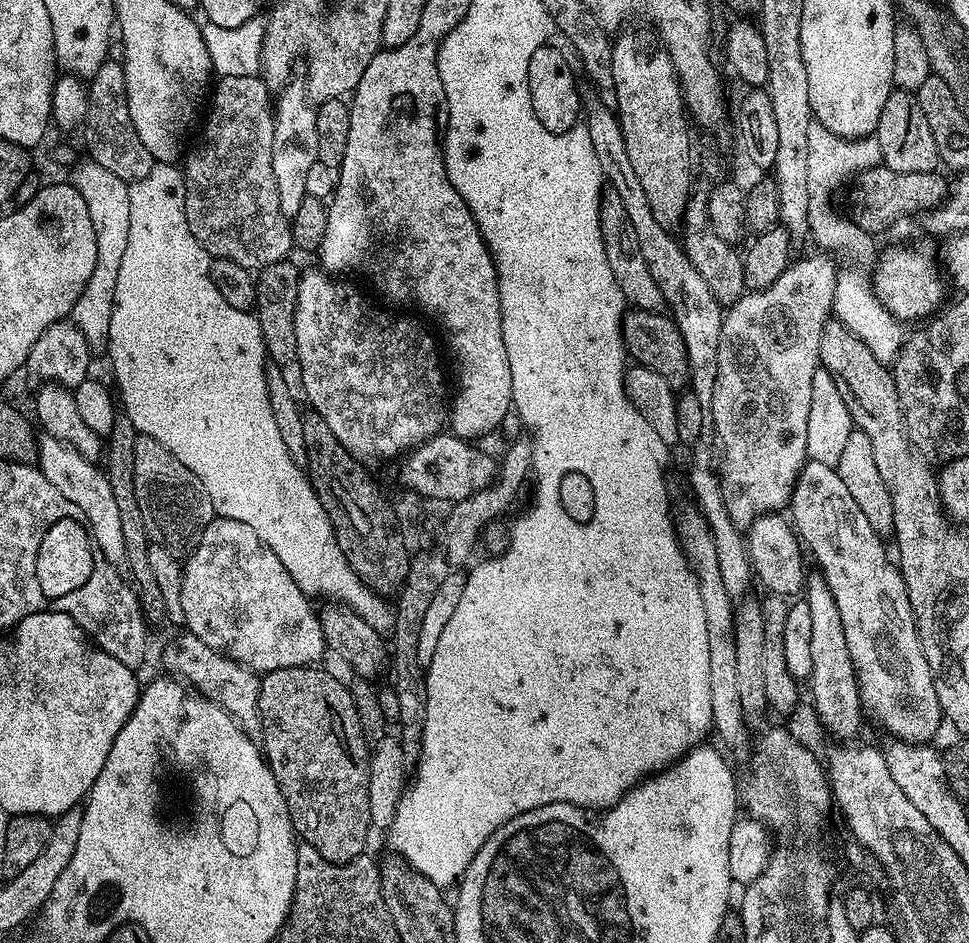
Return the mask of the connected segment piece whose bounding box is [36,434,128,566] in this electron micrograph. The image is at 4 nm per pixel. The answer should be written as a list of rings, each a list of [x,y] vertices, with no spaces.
[[[44,434],[39,437],[36,460],[40,472],[66,498],[66,502],[74,502],[82,514],[86,514],[86,526],[92,531],[92,538],[99,555],[105,556],[111,564],[127,565],[126,541],[122,534],[122,521],[118,514],[118,505],[114,498],[114,490],[110,490],[107,471],[99,463],[82,458],[74,446],[65,440]]]

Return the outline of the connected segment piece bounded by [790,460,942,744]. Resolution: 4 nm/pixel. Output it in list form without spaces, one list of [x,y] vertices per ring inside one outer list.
[[[808,460],[807,463],[805,463],[804,468],[801,470],[801,472],[798,474],[798,478],[796,479],[796,485],[794,486],[794,490],[792,491],[792,499],[790,501],[790,513],[792,512],[792,516],[790,515],[791,523],[794,525],[797,536],[800,537],[803,547],[807,549],[807,551],[810,553],[812,551],[812,556],[814,559],[816,559],[816,564],[819,569],[819,571],[822,573],[824,580],[827,581],[828,585],[830,586],[830,590],[834,594],[834,600],[838,602],[838,610],[842,614],[842,630],[846,630],[846,642],[850,646],[850,658],[854,662],[854,670],[856,671],[856,681],[858,682],[858,686],[860,687],[860,702],[863,708],[863,711],[865,713],[868,712],[870,715],[873,716],[874,719],[877,720],[878,723],[881,724],[882,727],[885,728],[886,731],[889,732],[889,737],[895,738],[897,740],[905,740],[907,744],[928,744],[929,741],[931,741],[931,736],[935,734],[936,731],[939,730],[940,724],[942,725],[942,713],[940,711],[940,703],[938,702],[938,694],[934,690],[934,678],[932,677],[932,671],[930,670],[930,666],[926,662],[926,654],[922,650],[922,642],[918,638],[918,630],[916,629],[916,619],[914,618],[914,614],[912,613],[912,607],[910,606],[910,594],[906,594],[906,582],[902,578],[902,574],[900,573],[899,567],[894,563],[893,557],[890,555],[888,557],[888,552],[886,549],[884,549],[885,541],[876,533],[874,530],[874,526],[870,526],[870,522],[866,517],[863,516],[862,510],[858,507],[856,503],[854,503],[854,497],[846,491],[846,485],[842,483],[842,478],[838,478],[838,474],[836,473],[835,467],[831,463],[823,464],[822,462],[818,462],[817,460]]]

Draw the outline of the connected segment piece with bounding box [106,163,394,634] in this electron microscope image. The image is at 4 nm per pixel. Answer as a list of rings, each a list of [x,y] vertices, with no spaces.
[[[153,163],[150,174],[146,174],[146,178],[138,178],[129,183],[128,193],[130,194],[130,234],[122,257],[122,267],[118,270],[118,286],[114,286],[114,314],[110,314],[110,334],[106,345],[106,353],[108,352],[109,358],[112,359],[112,376],[116,379],[115,387],[118,389],[118,400],[122,405],[123,415],[130,418],[130,422],[136,427],[139,435],[149,436],[162,442],[162,446],[166,446],[166,450],[170,450],[170,454],[174,454],[174,458],[178,458],[178,462],[182,462],[186,470],[190,470],[200,479],[212,503],[213,513],[217,517],[225,516],[234,518],[234,522],[246,522],[246,526],[250,526],[250,530],[254,530],[254,534],[262,538],[264,545],[274,550],[274,554],[278,554],[278,560],[282,562],[282,566],[286,566],[290,578],[294,578],[294,582],[304,591],[305,596],[317,598],[316,596],[325,592],[328,598],[335,598],[350,610],[354,610],[354,614],[370,622],[374,630],[382,634],[391,633],[394,628],[393,605],[388,605],[391,603],[385,597],[379,596],[373,588],[364,584],[356,571],[346,562],[344,552],[338,546],[334,526],[322,502],[316,497],[312,481],[308,479],[305,469],[294,462],[294,458],[290,456],[290,450],[286,450],[286,445],[282,442],[282,434],[278,430],[278,422],[274,422],[274,410],[270,406],[270,394],[266,386],[266,353],[260,323],[256,321],[251,311],[243,312],[230,306],[230,302],[226,302],[226,298],[218,294],[218,286],[212,277],[213,257],[209,256],[206,249],[196,241],[186,222],[184,205],[186,186],[183,171],[176,164]]]

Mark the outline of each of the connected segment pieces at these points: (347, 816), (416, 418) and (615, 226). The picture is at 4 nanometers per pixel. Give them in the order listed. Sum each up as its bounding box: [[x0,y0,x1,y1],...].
[[258,666,373,864],[294,267,450,460],[600,187,665,312]]

